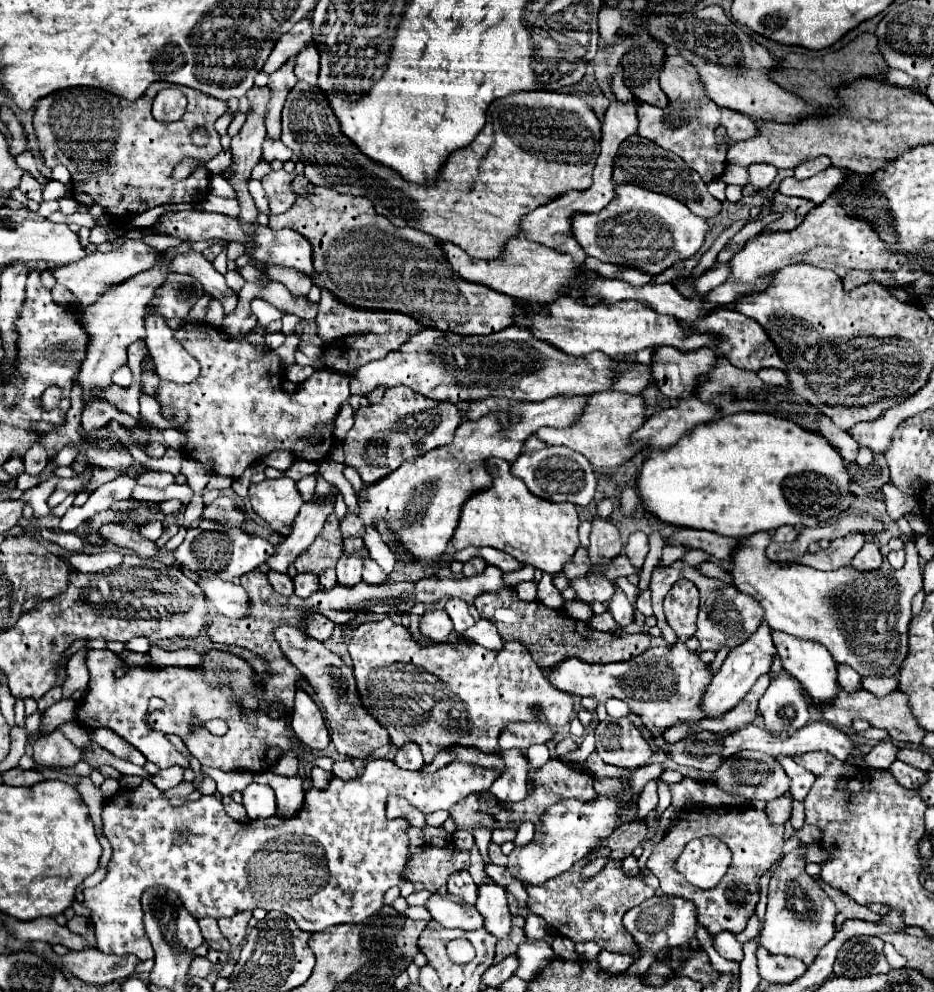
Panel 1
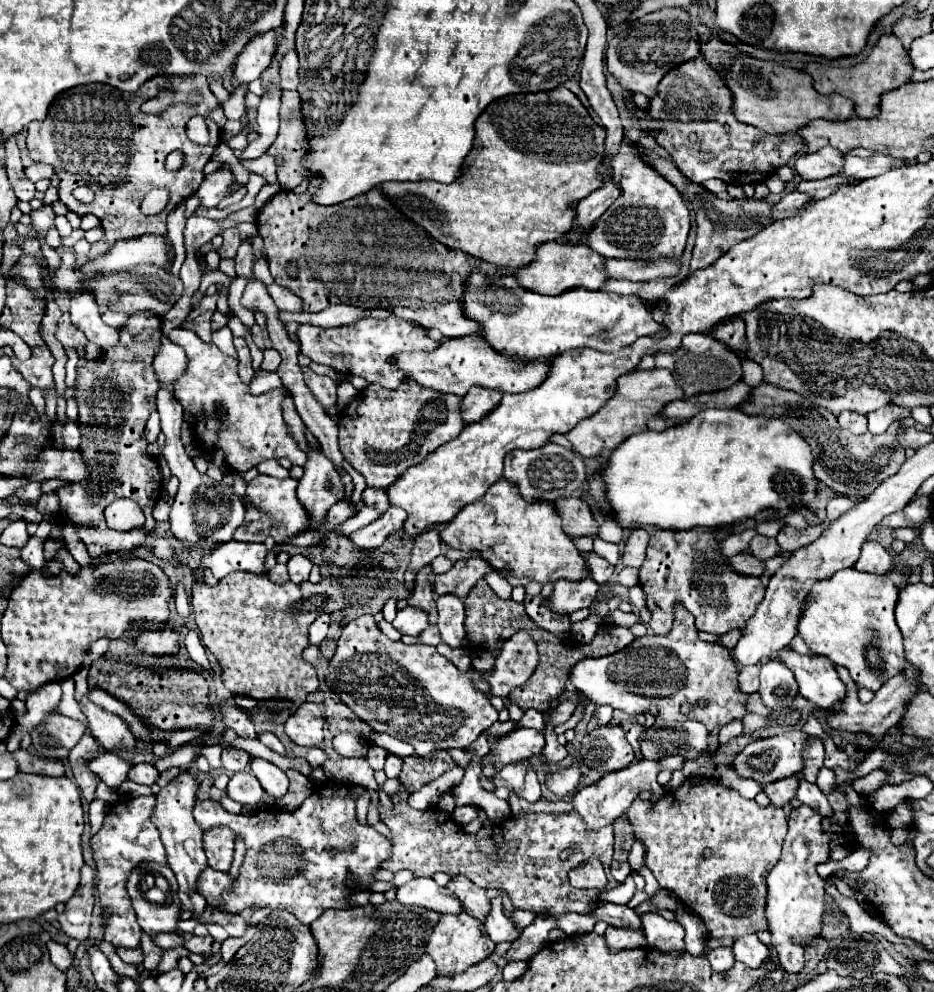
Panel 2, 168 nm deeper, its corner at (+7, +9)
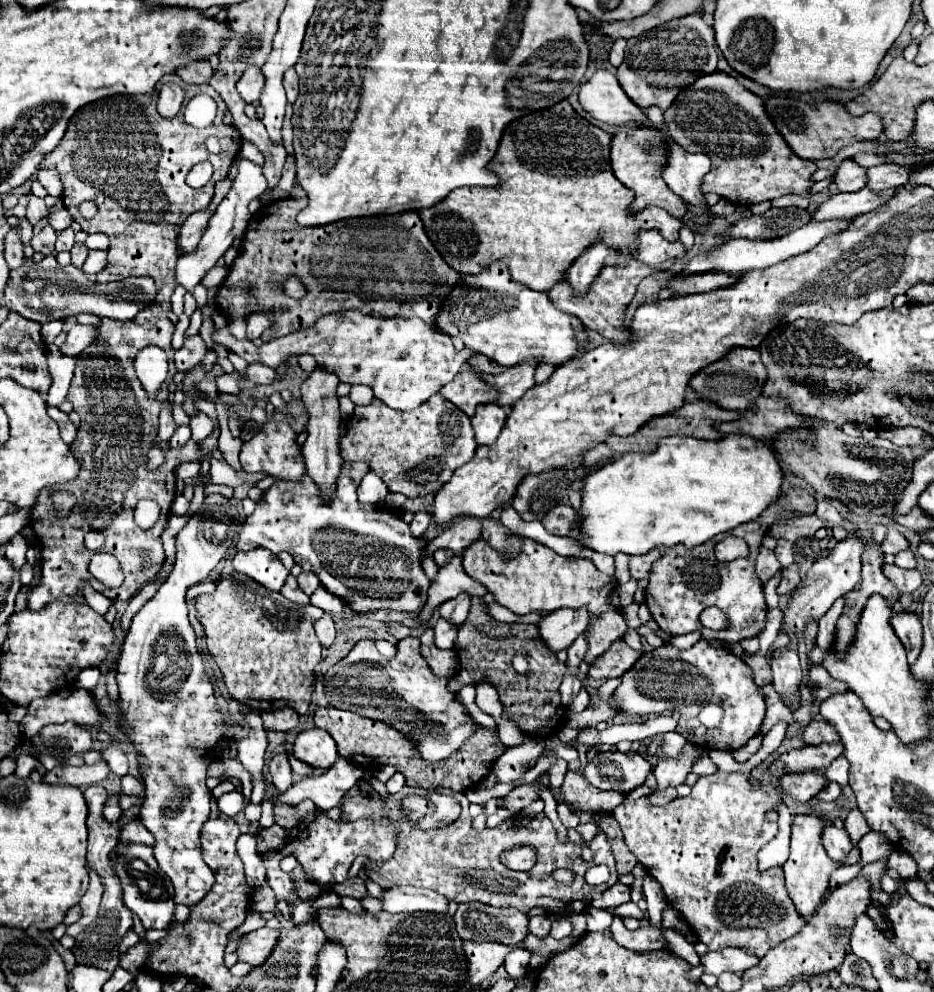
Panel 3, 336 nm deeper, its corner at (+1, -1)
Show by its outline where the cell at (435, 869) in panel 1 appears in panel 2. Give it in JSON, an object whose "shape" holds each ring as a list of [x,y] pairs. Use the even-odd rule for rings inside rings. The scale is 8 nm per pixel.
{"shape":[[[378,804],[378,812],[380,822],[392,830],[392,856],[382,862],[382,868],[394,874],[398,870],[410,870],[416,876],[434,876],[436,872],[446,872],[450,876],[462,874],[480,888],[506,890],[518,910],[530,910],[534,914],[554,918],[566,912],[592,912],[590,902],[598,890],[575,888],[568,882],[568,872],[588,862],[590,856],[596,856],[602,862],[608,880],[607,890],[619,885],[612,880],[610,873],[614,852],[612,826],[590,830],[575,811],[570,814],[518,814],[490,828],[482,828],[476,834],[466,834],[450,814],[438,808],[420,812],[408,804],[394,804],[392,810],[386,810]],[[564,848],[572,848],[570,860],[566,862],[562,862],[556,854]]]}

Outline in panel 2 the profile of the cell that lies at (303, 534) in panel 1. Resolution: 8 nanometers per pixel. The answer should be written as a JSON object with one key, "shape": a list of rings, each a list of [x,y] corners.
{"shape":[[[308,442],[308,462],[304,464],[304,476],[298,484],[298,500],[310,514],[310,520],[320,522],[326,512],[344,498],[344,486],[332,462],[324,456],[318,444]]]}

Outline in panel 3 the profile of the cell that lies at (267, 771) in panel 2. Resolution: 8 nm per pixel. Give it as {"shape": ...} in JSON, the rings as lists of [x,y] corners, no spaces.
{"shape":[[[278,754],[272,758],[270,762],[270,774],[272,774],[272,784],[280,790],[280,792],[286,792],[294,778],[292,778],[292,770],[290,770],[290,762],[288,762],[288,756],[286,754]]]}

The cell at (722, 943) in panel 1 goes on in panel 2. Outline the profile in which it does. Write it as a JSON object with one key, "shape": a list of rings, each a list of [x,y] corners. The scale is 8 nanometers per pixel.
{"shape":[[[716,948],[716,950],[708,950],[706,954],[710,966],[712,966],[712,972],[716,974],[724,974],[732,968],[734,964],[734,956],[732,956],[732,950],[730,948]]]}

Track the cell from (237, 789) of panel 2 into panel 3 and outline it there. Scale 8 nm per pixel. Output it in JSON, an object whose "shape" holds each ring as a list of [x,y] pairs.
{"shape":[[[238,790],[228,792],[228,794],[222,794],[222,796],[218,798],[218,808],[220,808],[226,816],[234,816],[234,814],[238,814],[244,806],[246,806],[246,802],[244,802],[244,794],[238,792]]]}

